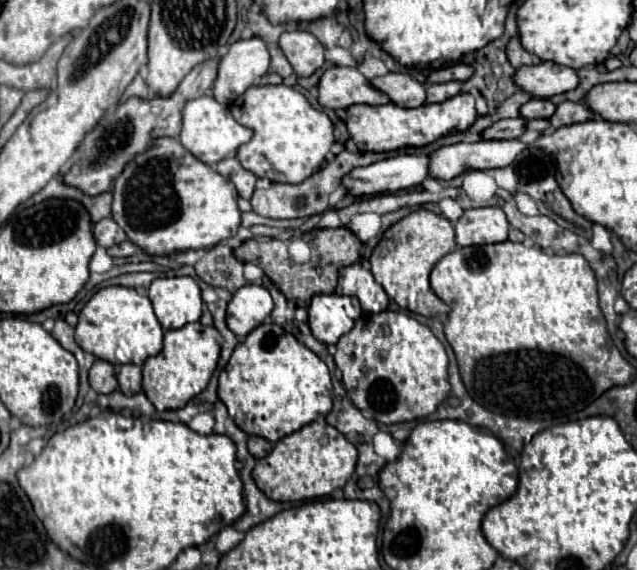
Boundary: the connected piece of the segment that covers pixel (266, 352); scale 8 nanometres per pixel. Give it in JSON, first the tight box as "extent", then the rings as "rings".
{"extent":[219,323,333,443],"rings":[[[263,323],[255,327],[255,331],[251,331],[245,341],[235,347],[225,371],[227,375],[219,377],[219,399],[227,405],[229,415],[233,417],[237,427],[247,435],[257,435],[275,443],[281,437],[299,431],[307,423],[325,417],[333,407],[331,377],[327,365],[311,349],[307,349],[301,341],[297,341],[291,333],[275,323]]]}

